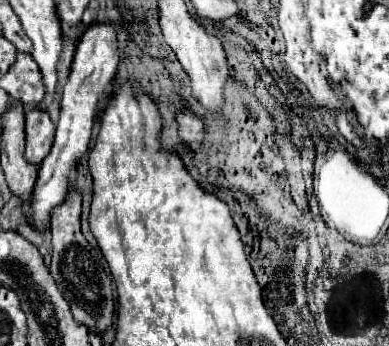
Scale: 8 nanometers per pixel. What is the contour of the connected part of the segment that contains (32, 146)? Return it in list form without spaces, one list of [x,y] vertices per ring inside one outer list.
[[[32,109],[26,113],[26,159],[30,163],[42,163],[54,143],[54,123],[48,113]]]

